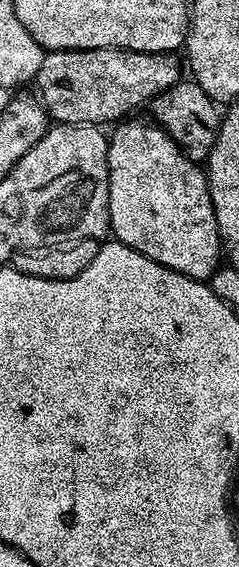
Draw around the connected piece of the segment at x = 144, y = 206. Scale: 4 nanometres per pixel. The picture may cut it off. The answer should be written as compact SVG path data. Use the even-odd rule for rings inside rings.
M128 118L123 122L117 123L115 127L112 128L114 130L110 132L110 139L108 141L108 226L111 235L115 237L119 243L130 246L142 254L146 254L146 258L158 262L164 268L181 272L182 275L189 276L195 280L211 281L212 275L216 273L217 268L221 267L222 264L222 245L220 242L218 222L214 218L214 206L210 198L208 177L205 169L201 167L197 161L190 159L187 152L181 150L178 145L164 133L164 129L161 128L159 124L155 122L149 122L149 124L147 124L144 120L134 119L135 118Z

